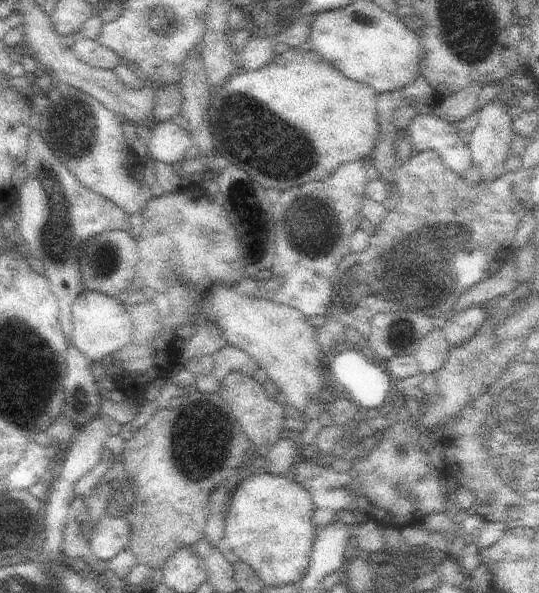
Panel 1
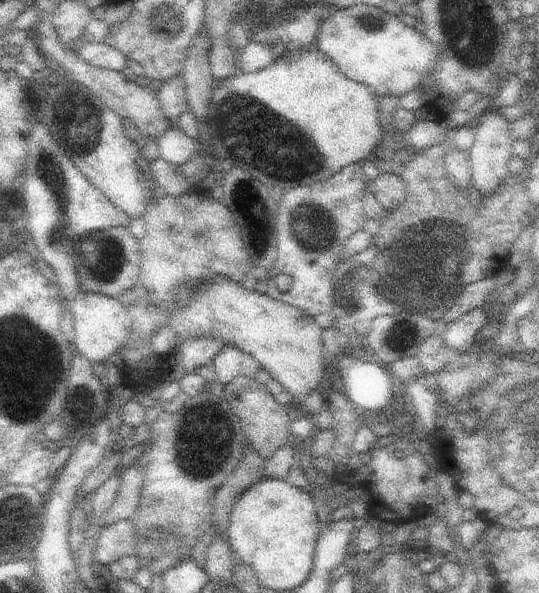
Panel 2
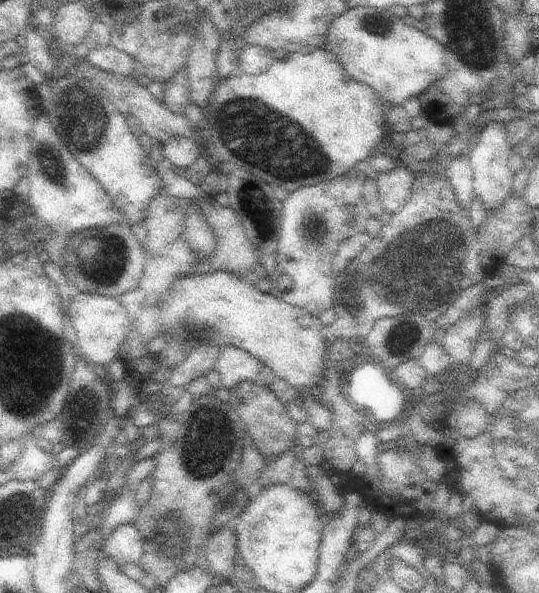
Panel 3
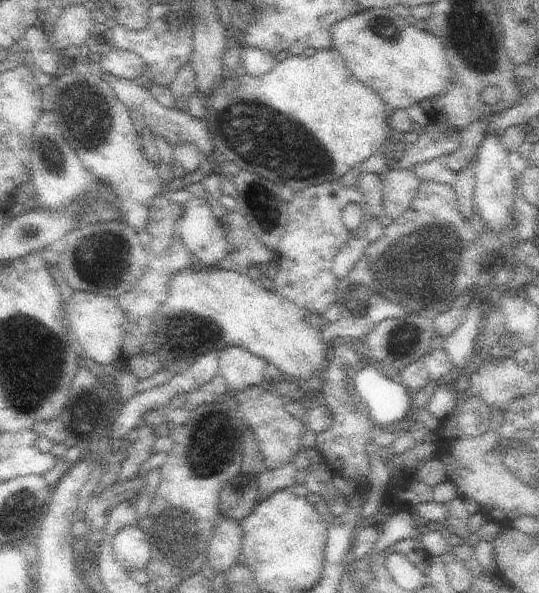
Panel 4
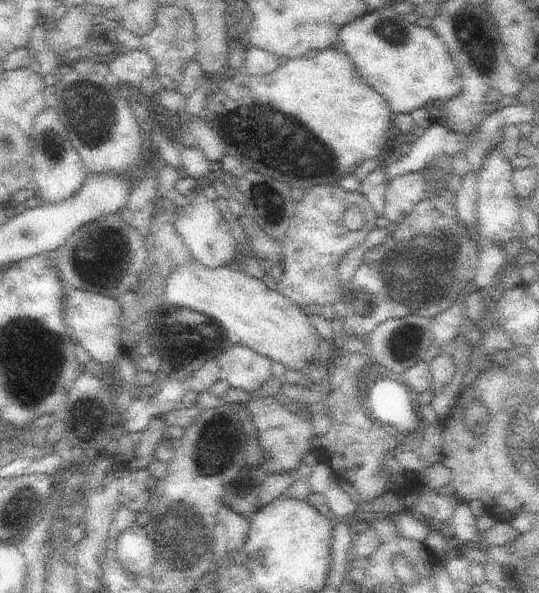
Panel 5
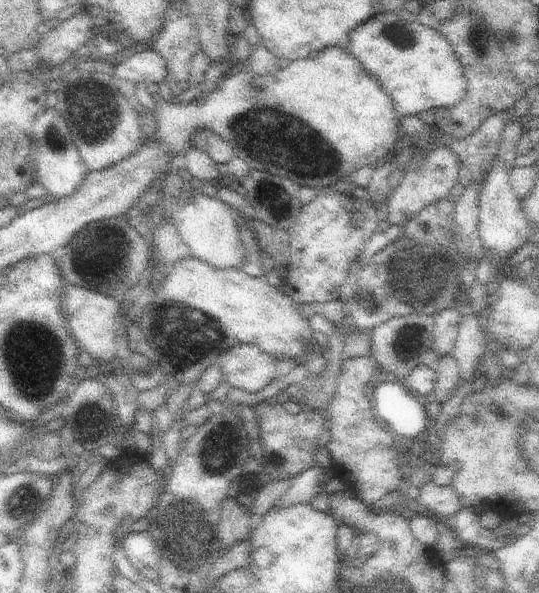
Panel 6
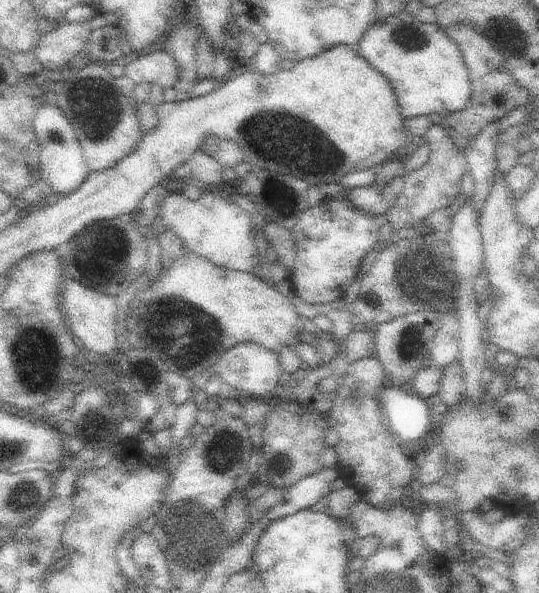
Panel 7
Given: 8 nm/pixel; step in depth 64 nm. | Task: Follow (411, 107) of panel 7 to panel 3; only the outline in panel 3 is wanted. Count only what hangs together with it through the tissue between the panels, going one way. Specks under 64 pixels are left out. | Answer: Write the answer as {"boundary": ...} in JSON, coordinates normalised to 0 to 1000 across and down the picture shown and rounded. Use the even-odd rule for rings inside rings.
{"boundary":[[[651,13],[622,30],[607,51],[599,81],[633,101],[655,135],[681,142],[729,182],[744,179],[755,165],[777,165],[829,121],[826,81],[803,61],[751,44],[737,24],[707,13]]]}

